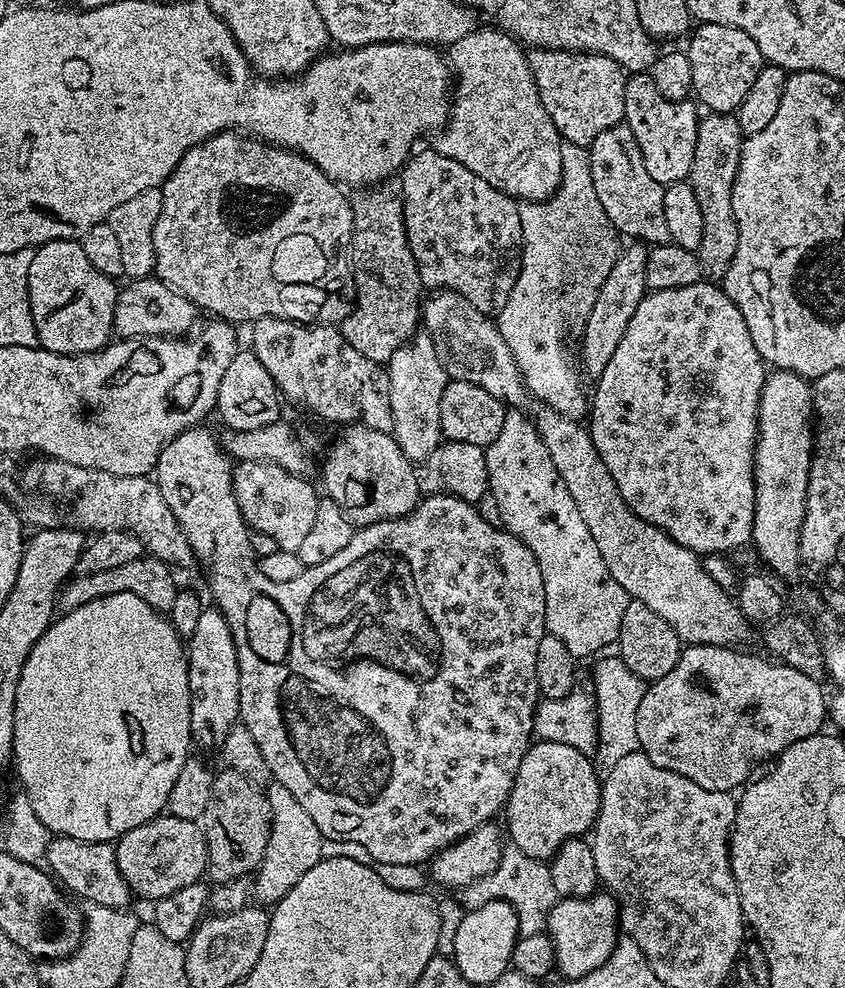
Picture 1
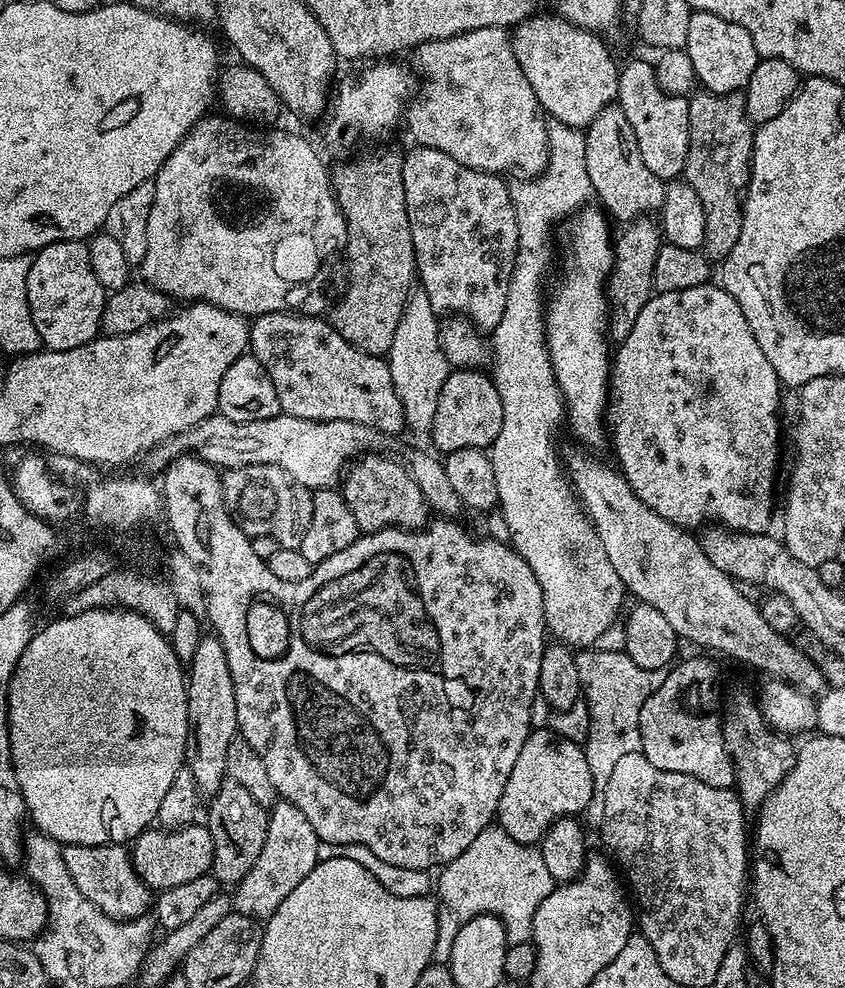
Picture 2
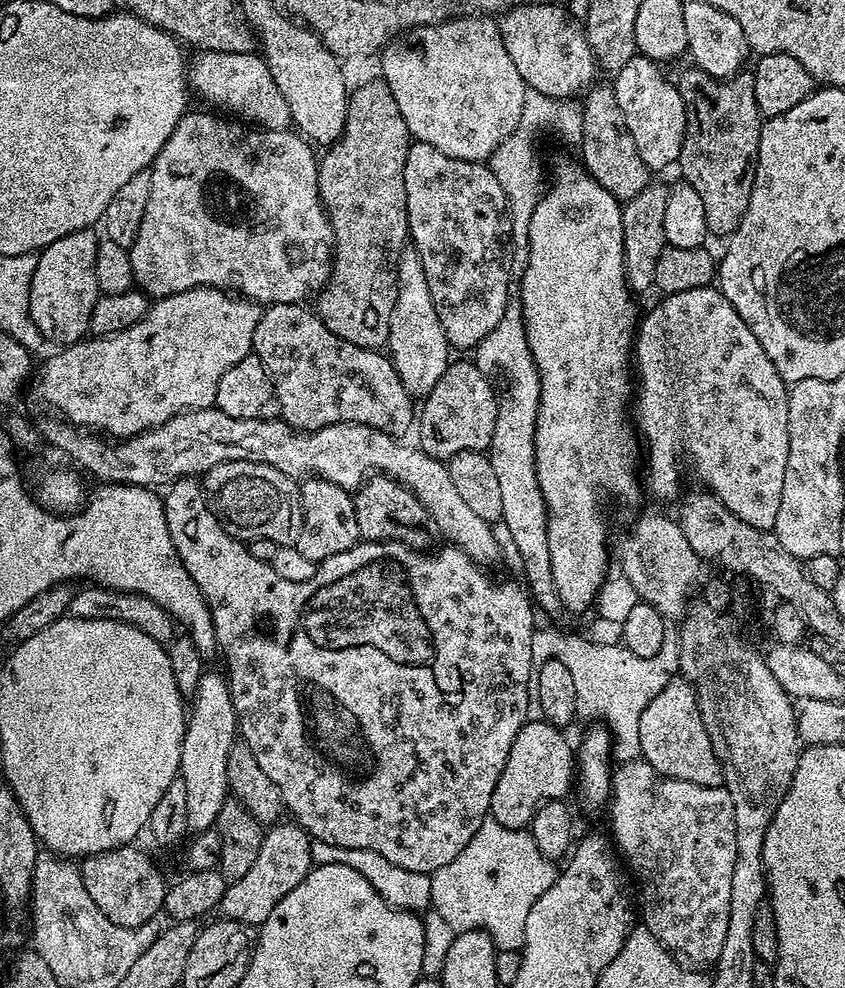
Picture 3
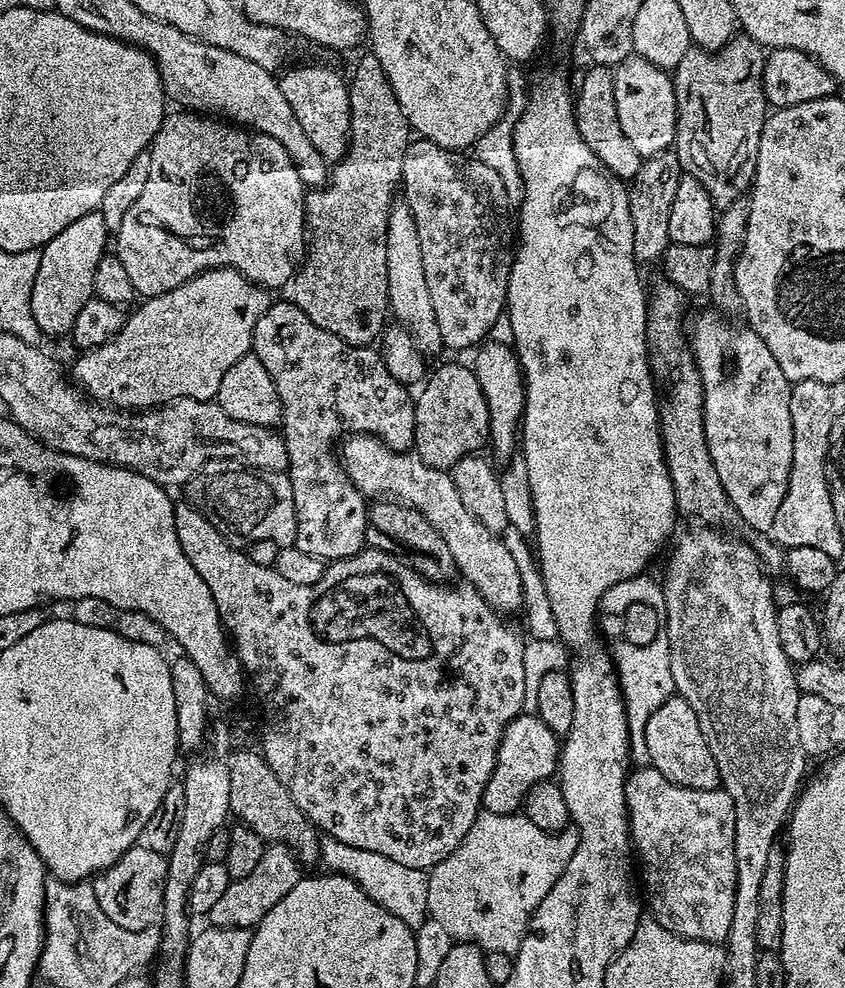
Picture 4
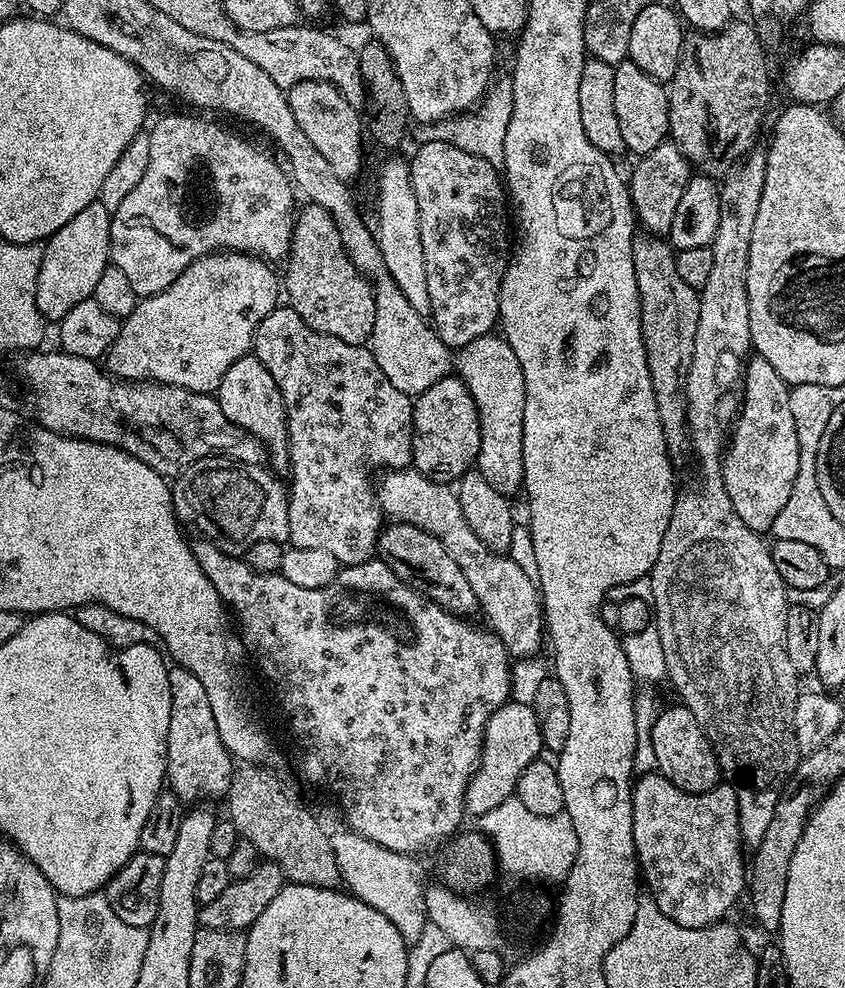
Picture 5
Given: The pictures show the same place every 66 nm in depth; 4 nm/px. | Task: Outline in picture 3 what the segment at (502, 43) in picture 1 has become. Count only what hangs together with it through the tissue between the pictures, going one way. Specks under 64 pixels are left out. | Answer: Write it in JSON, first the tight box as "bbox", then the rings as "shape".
{"bbox":[378,14,526,162],"shape":[[[460,14],[457,20],[454,19],[445,18],[435,26],[423,26],[417,27],[415,30],[405,31],[399,38],[385,44],[378,56],[378,61],[380,60],[379,75],[390,86],[390,90],[394,94],[394,102],[398,102],[398,110],[402,114],[402,118],[406,118],[406,126],[408,127],[408,132],[412,135],[413,141],[426,146],[434,146],[434,150],[438,150],[450,158],[484,162],[491,156],[495,148],[504,143],[508,135],[515,131],[516,128],[521,127],[526,85],[522,74],[518,74],[514,62],[510,62],[510,54],[506,54],[506,46],[502,46],[500,26],[495,19],[485,18],[480,14]]]}

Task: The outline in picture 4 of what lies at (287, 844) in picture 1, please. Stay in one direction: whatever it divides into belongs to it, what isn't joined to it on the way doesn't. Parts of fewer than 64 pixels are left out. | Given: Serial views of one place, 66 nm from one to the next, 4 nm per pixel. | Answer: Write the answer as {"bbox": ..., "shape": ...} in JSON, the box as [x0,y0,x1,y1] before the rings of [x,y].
{"bbox":[206,843,302,929],"shape":[[[269,843],[262,854],[262,862],[258,862],[258,866],[254,866],[254,871],[246,874],[246,878],[238,878],[233,880],[230,886],[226,886],[222,898],[218,898],[217,904],[209,910],[206,917],[207,923],[213,928],[255,929],[256,924],[262,922],[262,918],[266,918],[266,914],[270,914],[270,910],[274,910],[274,906],[278,906],[278,902],[282,902],[282,898],[286,898],[286,894],[290,894],[290,890],[294,890],[294,886],[301,878],[302,865],[297,860],[295,852],[287,844]]]}

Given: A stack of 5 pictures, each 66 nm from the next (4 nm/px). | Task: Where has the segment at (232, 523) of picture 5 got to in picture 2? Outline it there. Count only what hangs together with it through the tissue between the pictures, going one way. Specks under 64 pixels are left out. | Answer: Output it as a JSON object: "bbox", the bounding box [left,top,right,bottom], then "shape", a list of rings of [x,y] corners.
{"bbox":[223,466,312,548],"shape":[[[242,466],[223,473],[224,503],[248,536],[274,538],[282,548],[299,548],[312,517],[312,492],[278,466]]]}

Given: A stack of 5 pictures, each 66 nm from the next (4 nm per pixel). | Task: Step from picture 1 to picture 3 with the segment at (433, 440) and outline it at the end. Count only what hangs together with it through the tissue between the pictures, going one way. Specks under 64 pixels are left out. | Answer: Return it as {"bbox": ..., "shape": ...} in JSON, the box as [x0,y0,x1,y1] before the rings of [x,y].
{"bbox":[386,247,450,398],"shape":[[[405,247],[399,253],[394,267],[398,298],[394,298],[394,310],[390,314],[390,334],[386,348],[398,378],[402,378],[402,386],[406,386],[413,398],[423,398],[430,394],[430,390],[434,390],[438,378],[442,378],[448,369],[450,345],[442,330],[442,322],[438,322],[438,313],[434,311],[430,286],[426,286],[426,270],[422,270],[422,258],[418,258],[416,249]]]}

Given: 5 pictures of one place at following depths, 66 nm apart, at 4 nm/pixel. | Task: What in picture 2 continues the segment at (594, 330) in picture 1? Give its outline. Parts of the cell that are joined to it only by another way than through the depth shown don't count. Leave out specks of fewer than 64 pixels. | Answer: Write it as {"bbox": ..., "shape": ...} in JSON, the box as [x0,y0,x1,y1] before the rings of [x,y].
{"bbox":[606,218,662,342],"shape":[[[641,218],[629,220],[614,240],[612,254],[612,271],[606,281],[606,299],[608,311],[606,313],[606,332],[613,341],[619,342],[630,334],[630,326],[634,326],[634,318],[646,306],[648,297],[653,295],[654,289],[654,261],[658,258],[658,250],[662,243],[662,229],[655,219]]]}

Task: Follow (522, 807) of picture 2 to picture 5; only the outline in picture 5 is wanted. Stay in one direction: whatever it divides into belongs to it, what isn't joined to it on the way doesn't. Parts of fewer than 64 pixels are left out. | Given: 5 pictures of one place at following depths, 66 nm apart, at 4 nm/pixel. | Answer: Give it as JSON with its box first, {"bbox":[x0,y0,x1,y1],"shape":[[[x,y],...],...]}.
{"bbox":[465,704,544,818],"shape":[[[504,704],[486,722],[480,763],[476,765],[476,770],[466,786],[465,809],[478,818],[486,814],[486,810],[494,810],[494,806],[502,806],[502,802],[513,799],[522,770],[541,759],[544,751],[544,736],[540,732],[536,711],[531,704]]]}

